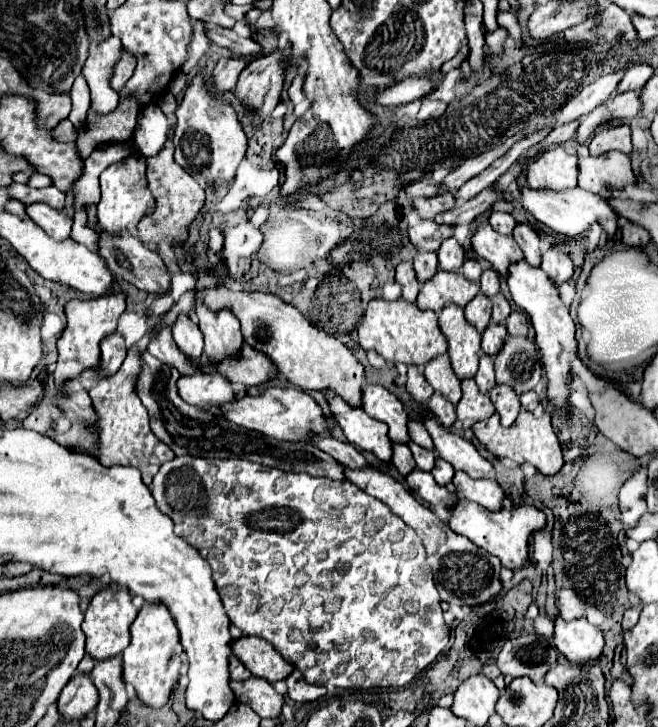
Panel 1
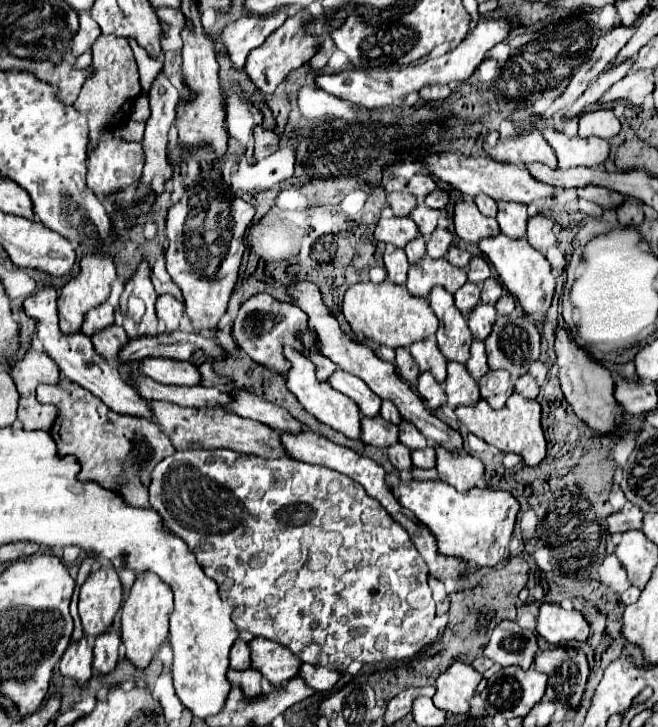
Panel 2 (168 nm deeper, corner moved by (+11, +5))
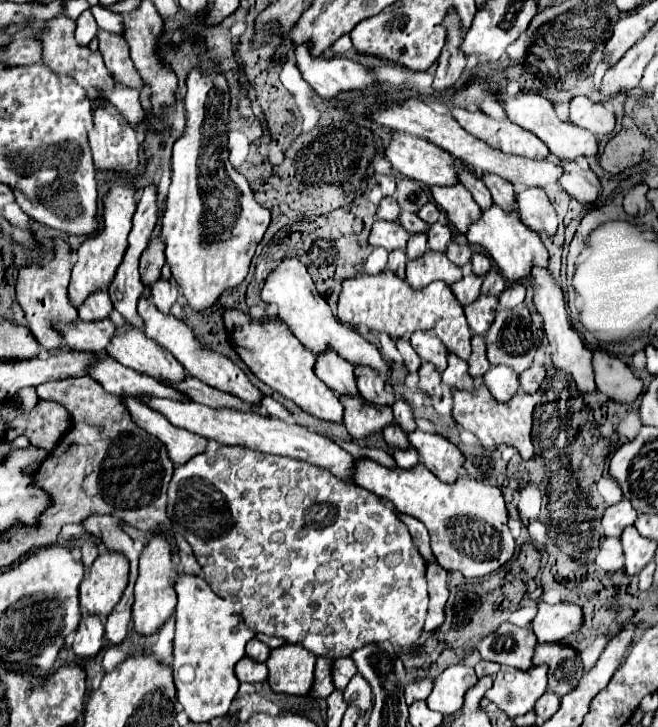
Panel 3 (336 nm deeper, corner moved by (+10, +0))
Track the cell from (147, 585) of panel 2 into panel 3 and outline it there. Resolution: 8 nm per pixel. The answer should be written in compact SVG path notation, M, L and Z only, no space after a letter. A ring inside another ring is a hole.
M155 533L139 559L139 577L135 583L135 603L133 603L135 633L143 637L155 635L169 621L177 605L177 595L173 593L173 573L175 569L171 567L171 543L161 533Z

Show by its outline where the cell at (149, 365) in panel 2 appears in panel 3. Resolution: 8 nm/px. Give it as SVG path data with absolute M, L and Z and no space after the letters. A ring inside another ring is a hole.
M131 327L131 331L125 335L115 333L113 341L107 347L107 353L115 361L121 361L121 365L127 365L159 381L181 383L187 379L185 367L171 353L165 353L161 345L147 339L137 327Z

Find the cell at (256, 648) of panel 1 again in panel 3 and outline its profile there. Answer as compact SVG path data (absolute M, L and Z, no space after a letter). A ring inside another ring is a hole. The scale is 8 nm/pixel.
M281 645L271 649L267 661L269 685L275 693L307 695L313 683L315 657L301 645Z

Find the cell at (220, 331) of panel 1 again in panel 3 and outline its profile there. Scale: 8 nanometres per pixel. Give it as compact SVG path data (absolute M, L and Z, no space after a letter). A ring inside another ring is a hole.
M195 69L187 75L187 131L173 145L173 175L167 195L167 205L163 213L161 235L165 241L165 257L171 267L171 275L177 285L183 289L185 299L191 309L203 311L211 309L223 291L233 289L243 283L249 273L249 263L257 249L257 243L263 239L263 233L269 225L269 211L253 199L253 191L243 175L239 175L229 163L227 151L227 125L229 125L229 87L219 69L201 71Z

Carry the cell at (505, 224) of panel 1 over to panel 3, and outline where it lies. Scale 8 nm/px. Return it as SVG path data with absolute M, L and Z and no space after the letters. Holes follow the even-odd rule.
M469 171L461 173L461 183L467 187L467 191L473 195L475 203L477 203L481 209L489 209L489 207L493 205L489 189L483 185L483 181L477 181L477 177L473 177L473 173L469 173Z

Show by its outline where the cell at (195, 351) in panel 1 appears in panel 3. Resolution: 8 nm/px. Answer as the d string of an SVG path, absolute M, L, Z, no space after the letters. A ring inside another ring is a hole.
M157 281L153 283L151 287L151 297L153 297L153 303L155 307L161 311L161 313L169 313L171 305L177 301L179 297L179 289L173 281Z

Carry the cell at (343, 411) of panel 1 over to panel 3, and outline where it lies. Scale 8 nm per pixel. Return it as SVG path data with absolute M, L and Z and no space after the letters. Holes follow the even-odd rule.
M227 311L223 319L239 357L255 377L259 377L265 385L269 385L283 397L291 399L305 413L329 423L343 423L343 403L315 375L315 355L309 353L309 349L305 349L301 341L297 341L297 337L293 337L283 321L269 321L261 325L259 319L251 319L241 311Z

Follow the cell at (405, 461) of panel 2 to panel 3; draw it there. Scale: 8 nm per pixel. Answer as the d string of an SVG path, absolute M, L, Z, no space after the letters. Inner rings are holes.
M389 425L385 431L383 431L383 437L385 437L385 443L389 447L399 447L399 449L409 449L409 439L405 433L401 433L401 429L397 429L397 425Z

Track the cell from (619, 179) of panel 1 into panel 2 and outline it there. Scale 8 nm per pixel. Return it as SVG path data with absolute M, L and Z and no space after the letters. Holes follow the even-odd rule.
M534 122L534 128L542 132L546 142L554 148L558 158L558 168L570 168L570 166L596 166L604 164L610 152L610 146L602 138L568 138L564 132L546 126L544 122Z

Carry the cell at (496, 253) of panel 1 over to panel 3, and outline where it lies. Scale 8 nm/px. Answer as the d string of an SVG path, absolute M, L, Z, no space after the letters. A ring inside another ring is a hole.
M455 185L453 189L441 189L441 187L431 187L433 199L435 203L445 209L447 219L451 221L451 225L465 235L469 225L473 225L475 221L481 219L481 209L479 205L473 201L471 193L463 187L463 185Z

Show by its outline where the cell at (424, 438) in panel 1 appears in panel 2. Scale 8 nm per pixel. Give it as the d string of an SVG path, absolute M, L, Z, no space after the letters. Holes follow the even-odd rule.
M382 400L382 406L380 406L380 416L388 422L394 422L394 424L400 424L400 412L396 410L396 406L390 402L390 400Z

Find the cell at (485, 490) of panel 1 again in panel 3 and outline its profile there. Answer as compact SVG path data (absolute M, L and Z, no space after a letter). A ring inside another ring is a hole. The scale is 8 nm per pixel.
M423 431L409 433L409 441L417 447L421 463L443 483L451 485L461 477L465 455L451 441L441 435L431 435Z

